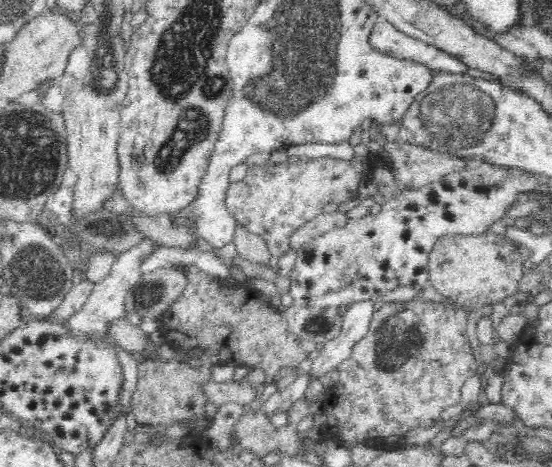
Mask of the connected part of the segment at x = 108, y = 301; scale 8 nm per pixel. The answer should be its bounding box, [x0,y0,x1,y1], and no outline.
[68,237,161,338]

